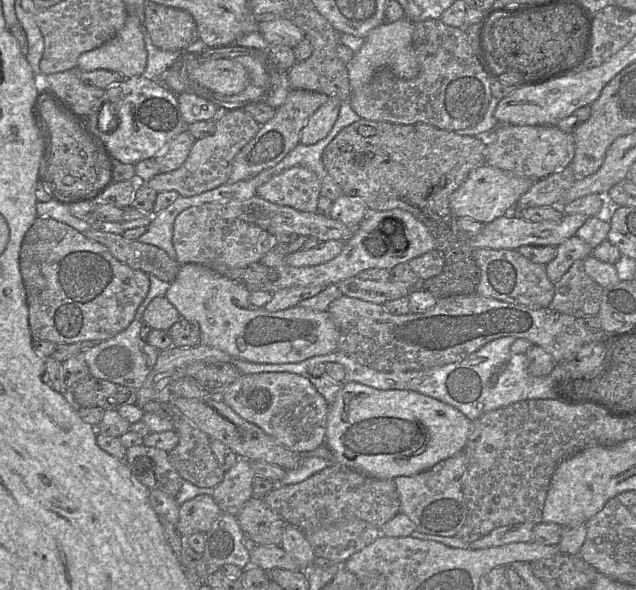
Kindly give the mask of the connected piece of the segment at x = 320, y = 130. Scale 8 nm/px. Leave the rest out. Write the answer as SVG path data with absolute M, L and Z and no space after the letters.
M329 97L307 120L300 134L300 144L313 145L325 138L331 131L339 114L342 100Z

